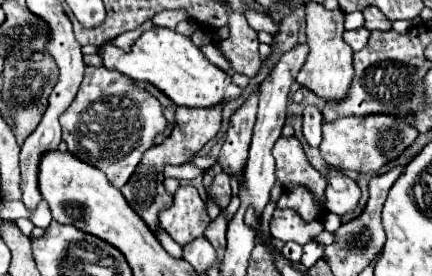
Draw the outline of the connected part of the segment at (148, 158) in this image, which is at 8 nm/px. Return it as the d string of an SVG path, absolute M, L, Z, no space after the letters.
M214 106L212 110L188 110L188 108L176 108L176 120L174 120L174 130L172 134L162 142L156 144L152 148L148 148L140 160L140 164L136 166L132 178L126 182L126 186L122 188L124 198L128 200L128 204L134 208L134 212L146 222L146 226L156 234L158 230L158 214L166 208L172 206L172 194L168 194L164 190L164 166L172 164L172 166L182 166L192 162L192 158L204 148L204 144L208 140L212 140L218 130L222 126L222 106Z

